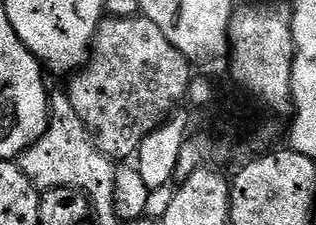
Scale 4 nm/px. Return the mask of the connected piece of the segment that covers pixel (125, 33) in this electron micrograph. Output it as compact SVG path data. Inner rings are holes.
M107 16L98 25L85 65L73 74L69 97L88 135L106 157L133 158L140 143L187 100L190 69L191 62L168 43L168 35L152 19Z

